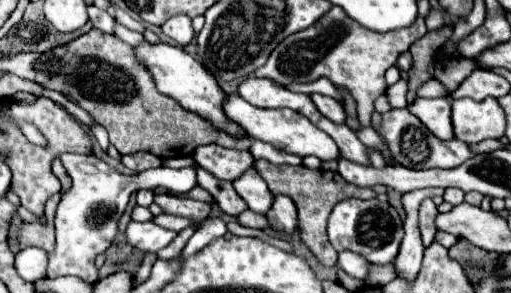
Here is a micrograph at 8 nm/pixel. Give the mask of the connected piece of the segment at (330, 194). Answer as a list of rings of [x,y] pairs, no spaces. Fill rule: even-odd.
[[[256,160],[254,168],[266,180],[272,194],[284,194],[294,200],[298,208],[298,230],[300,230],[302,242],[320,260],[320,264],[324,264],[326,268],[334,268],[338,260],[338,252],[332,248],[326,236],[326,222],[328,222],[332,208],[338,202],[352,198],[352,196],[354,198],[374,198],[376,196],[374,190],[348,184],[342,176],[338,176],[338,172],[328,172],[328,170],[310,170],[306,166],[288,166],[288,164],[276,166],[276,164],[270,164],[268,160]],[[318,174],[320,174],[320,182],[318,182]]]

